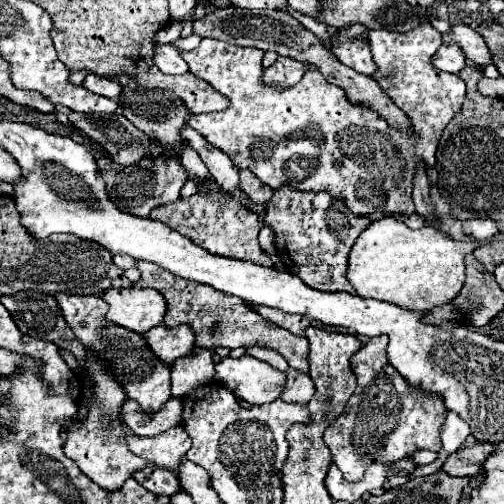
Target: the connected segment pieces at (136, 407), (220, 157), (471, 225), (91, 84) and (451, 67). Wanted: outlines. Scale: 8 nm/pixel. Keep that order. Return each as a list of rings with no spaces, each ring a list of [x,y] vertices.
[[[170,397],[164,407],[156,413],[146,413],[140,403],[128,399],[122,407],[122,423],[140,437],[154,437],[160,435],[176,425],[180,425],[182,421],[182,405],[180,399]]]
[[[184,125],[182,129],[180,129],[180,135],[182,135],[182,139],[184,141],[188,141],[190,143],[190,147],[200,155],[200,159],[204,161],[204,165],[208,167],[208,171],[210,171],[210,175],[216,179],[216,183],[218,185],[222,185],[222,189],[224,191],[228,191],[228,193],[232,193],[234,197],[240,197],[234,189],[238,189],[238,171],[236,171],[236,167],[232,165],[232,161],[230,161],[230,157],[228,155],[224,155],[220,149],[216,149],[216,147],[212,147],[198,131],[194,131],[190,125]]]
[[[488,218],[463,221],[463,230],[466,235],[472,235],[473,239],[479,241],[486,241],[498,233],[496,223],[492,223]]]
[[[88,75],[84,81],[82,81],[82,87],[86,87],[88,91],[96,93],[96,95],[102,95],[102,97],[108,97],[108,99],[114,99],[120,95],[120,89],[122,85],[118,81],[112,81],[112,79],[106,79],[106,77],[100,77],[100,75]]]
[[[442,45],[436,55],[432,57],[432,65],[438,71],[446,71],[446,73],[458,73],[464,65],[466,65],[466,57],[464,53],[460,53],[460,49],[456,49],[454,45]]]

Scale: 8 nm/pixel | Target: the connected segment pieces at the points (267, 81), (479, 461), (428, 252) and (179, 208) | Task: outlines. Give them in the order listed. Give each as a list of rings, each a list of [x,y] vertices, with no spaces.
[[[278,57],[278,61],[262,73],[262,81],[264,85],[270,85],[270,87],[288,89],[300,81],[300,77],[308,67],[310,67],[308,63],[292,61],[290,57]]]
[[[474,443],[470,447],[462,447],[448,457],[444,463],[444,471],[456,477],[474,477],[484,469],[484,461],[496,451],[492,443]]]
[[[384,217],[372,221],[354,241],[348,253],[346,279],[360,297],[394,303],[408,311],[424,311],[458,295],[466,279],[464,255],[474,249],[474,241],[454,241],[434,227],[414,231],[394,217]]]
[[[212,187],[208,193],[192,195],[188,199],[180,199],[172,205],[162,205],[160,209],[154,209],[150,213],[150,219],[162,221],[174,231],[186,235],[192,243],[198,247],[220,255],[220,257],[232,257],[240,261],[252,261],[262,267],[272,267],[270,257],[260,249],[258,245],[258,231],[260,231],[260,221],[258,215],[244,209],[238,201],[230,199],[226,193],[220,193]]]

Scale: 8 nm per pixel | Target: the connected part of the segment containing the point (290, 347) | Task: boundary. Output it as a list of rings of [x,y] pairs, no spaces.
[[[136,261],[136,267],[142,273],[140,281],[134,281],[134,287],[154,287],[156,291],[160,291],[166,299],[166,317],[162,319],[162,325],[166,327],[178,327],[178,325],[190,325],[192,331],[196,333],[196,347],[202,349],[216,349],[216,347],[252,347],[252,345],[260,345],[260,347],[268,347],[278,351],[290,367],[300,369],[300,371],[308,371],[308,339],[306,337],[298,337],[282,327],[278,327],[276,323],[264,319],[262,315],[258,315],[246,301],[232,297],[232,295],[224,295],[208,285],[200,285],[196,281],[188,281],[188,279],[180,279],[172,273],[168,273],[166,269],[152,269],[152,263],[146,261]]]

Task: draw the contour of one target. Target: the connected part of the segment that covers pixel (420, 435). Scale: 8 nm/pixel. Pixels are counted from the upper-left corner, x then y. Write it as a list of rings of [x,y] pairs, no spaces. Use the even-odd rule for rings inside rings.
[[[374,337],[350,359],[358,387],[346,407],[346,413],[340,417],[342,425],[350,427],[350,437],[336,437],[332,443],[326,441],[332,451],[332,461],[338,465],[346,481],[358,481],[364,475],[364,469],[374,461],[398,461],[416,449],[432,449],[436,453],[442,449],[440,429],[446,421],[444,403],[404,383],[404,377],[400,377],[384,357],[386,345],[388,337]],[[360,425],[362,437],[356,437]],[[350,439],[352,447],[348,447]]]

